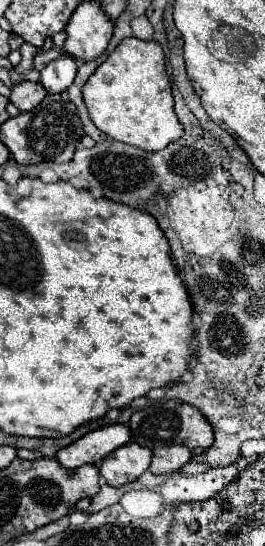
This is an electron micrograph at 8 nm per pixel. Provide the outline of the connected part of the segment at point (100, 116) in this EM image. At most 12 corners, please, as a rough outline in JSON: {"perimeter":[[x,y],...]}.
{"perimeter":[[123,39],[83,87],[95,127],[161,151],[183,135],[163,49]]}

